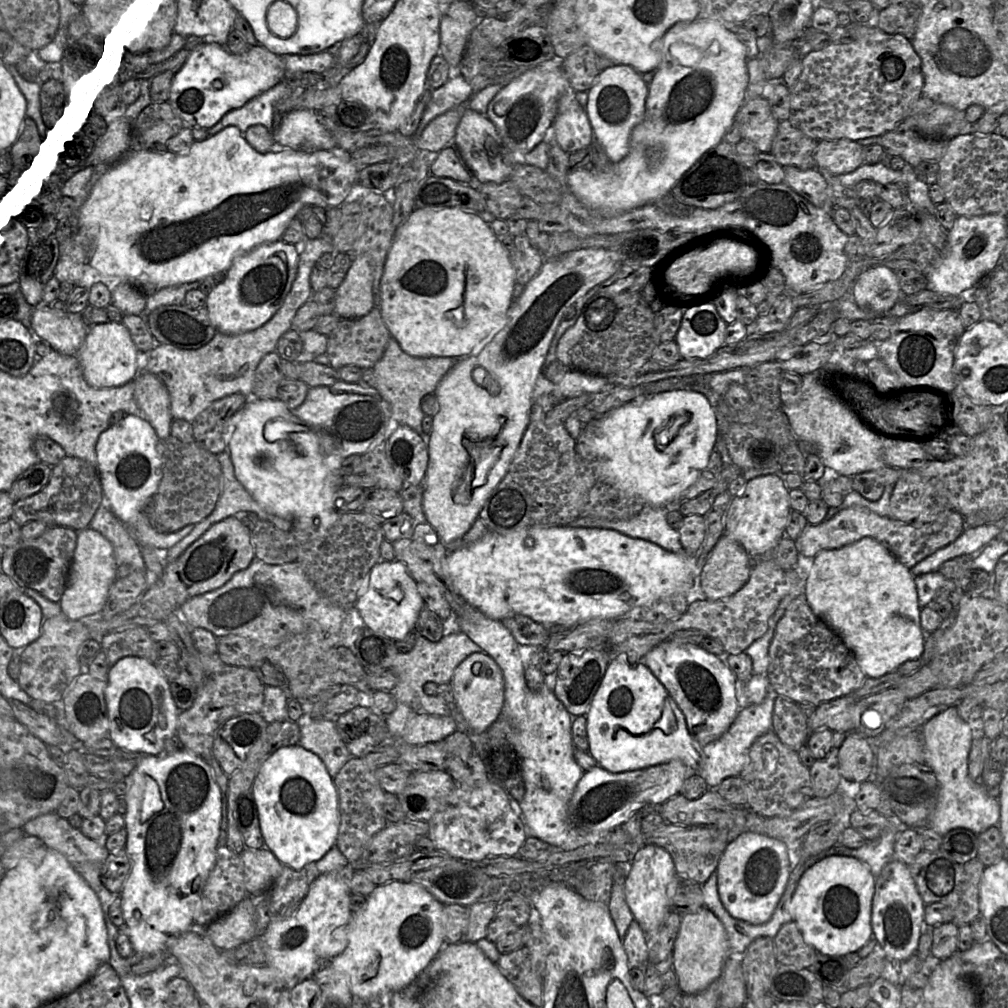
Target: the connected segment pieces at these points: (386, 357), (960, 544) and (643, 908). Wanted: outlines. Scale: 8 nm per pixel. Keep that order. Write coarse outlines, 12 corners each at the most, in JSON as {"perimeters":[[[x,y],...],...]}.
{"perimeters":[[[391,337],[374,365],[395,425],[422,434],[421,400],[460,358],[413,357]],[[1001,521],[966,527],[948,546],[919,562],[914,576],[937,572],[955,557],[978,554]],[[643,846],[625,879],[648,934],[670,911],[679,875],[663,848]]]}

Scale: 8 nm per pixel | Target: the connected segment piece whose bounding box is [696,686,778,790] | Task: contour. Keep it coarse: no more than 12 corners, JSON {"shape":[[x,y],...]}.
{"shape":[[777,695],[740,709],[701,749],[696,773],[716,790],[740,777],[752,744],[772,729]]}

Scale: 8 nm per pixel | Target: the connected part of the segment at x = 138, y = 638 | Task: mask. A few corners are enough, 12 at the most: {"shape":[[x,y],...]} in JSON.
{"shape":[[145,626],[106,634],[109,667],[124,657],[155,662],[157,643]]}

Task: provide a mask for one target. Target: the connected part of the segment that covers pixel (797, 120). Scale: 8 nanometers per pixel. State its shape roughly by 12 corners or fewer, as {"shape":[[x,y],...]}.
{"shape":[[874,21],[802,57],[790,118],[810,138],[914,115],[921,59]]}

